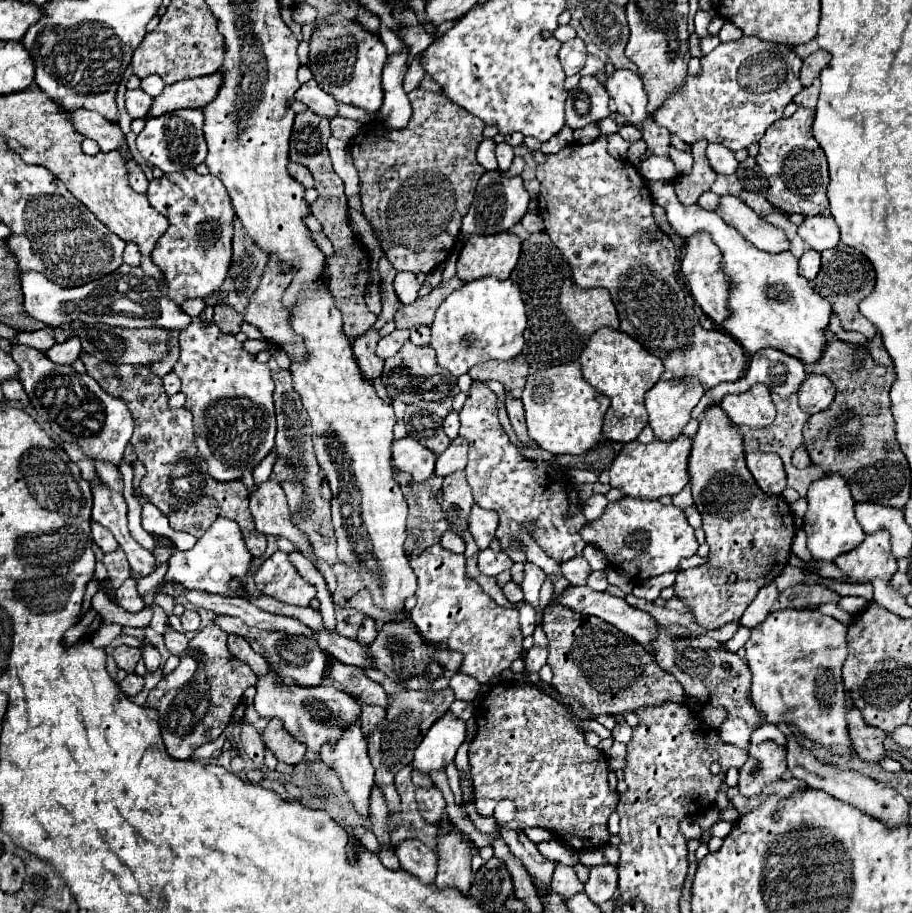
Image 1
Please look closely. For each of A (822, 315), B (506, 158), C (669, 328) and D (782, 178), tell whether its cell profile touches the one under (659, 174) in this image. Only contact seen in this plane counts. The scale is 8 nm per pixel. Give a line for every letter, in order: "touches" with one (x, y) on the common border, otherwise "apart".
A: touches (661, 180)
B: apart
C: touches (642, 175)
D: apart

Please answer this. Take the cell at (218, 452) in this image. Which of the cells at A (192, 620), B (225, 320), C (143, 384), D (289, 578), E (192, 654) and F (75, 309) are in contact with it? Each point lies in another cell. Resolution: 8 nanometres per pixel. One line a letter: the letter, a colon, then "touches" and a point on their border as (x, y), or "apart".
A: apart
B: touches (222, 330)
C: touches (197, 451)
D: apart
E: apart
F: touches (187, 326)

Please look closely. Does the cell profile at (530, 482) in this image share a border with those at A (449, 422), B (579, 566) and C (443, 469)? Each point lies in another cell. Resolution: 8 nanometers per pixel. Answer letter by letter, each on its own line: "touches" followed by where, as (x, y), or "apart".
A: touches (459, 423)
B: touches (571, 558)
C: touches (467, 449)

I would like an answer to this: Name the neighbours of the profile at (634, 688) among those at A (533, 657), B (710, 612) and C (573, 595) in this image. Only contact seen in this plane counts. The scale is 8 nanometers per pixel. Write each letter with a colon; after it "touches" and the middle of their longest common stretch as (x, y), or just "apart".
A: touches (547, 655)
B: apart
C: touches (606, 622)

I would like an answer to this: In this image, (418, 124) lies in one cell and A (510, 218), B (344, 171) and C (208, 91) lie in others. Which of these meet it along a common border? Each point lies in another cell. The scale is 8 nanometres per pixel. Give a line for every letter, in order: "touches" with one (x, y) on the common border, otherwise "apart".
A: touches (470, 204)
B: touches (357, 175)
C: apart

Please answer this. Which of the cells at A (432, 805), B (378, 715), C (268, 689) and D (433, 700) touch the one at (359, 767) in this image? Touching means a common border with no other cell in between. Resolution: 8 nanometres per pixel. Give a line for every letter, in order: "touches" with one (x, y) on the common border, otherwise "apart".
A: apart
B: touches (361, 728)
C: touches (339, 738)
D: touches (370, 759)

